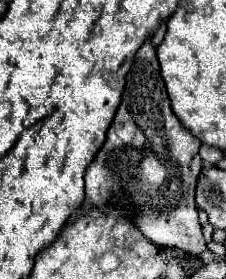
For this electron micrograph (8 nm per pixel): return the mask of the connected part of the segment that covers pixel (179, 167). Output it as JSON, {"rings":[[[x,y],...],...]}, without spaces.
{"rings":[[[152,38],[144,42],[144,46],[136,52],[134,64],[126,76],[126,88],[122,94],[122,102],[114,116],[114,122],[108,128],[108,136],[104,146],[98,150],[92,164],[86,168],[86,200],[90,206],[98,210],[122,208],[124,214],[130,214],[132,224],[154,244],[158,246],[176,246],[186,250],[188,254],[206,252],[206,242],[202,238],[198,212],[196,212],[196,182],[202,172],[202,158],[198,154],[200,140],[194,138],[174,116],[170,108],[170,100],[160,76],[156,50],[152,46]]]}

